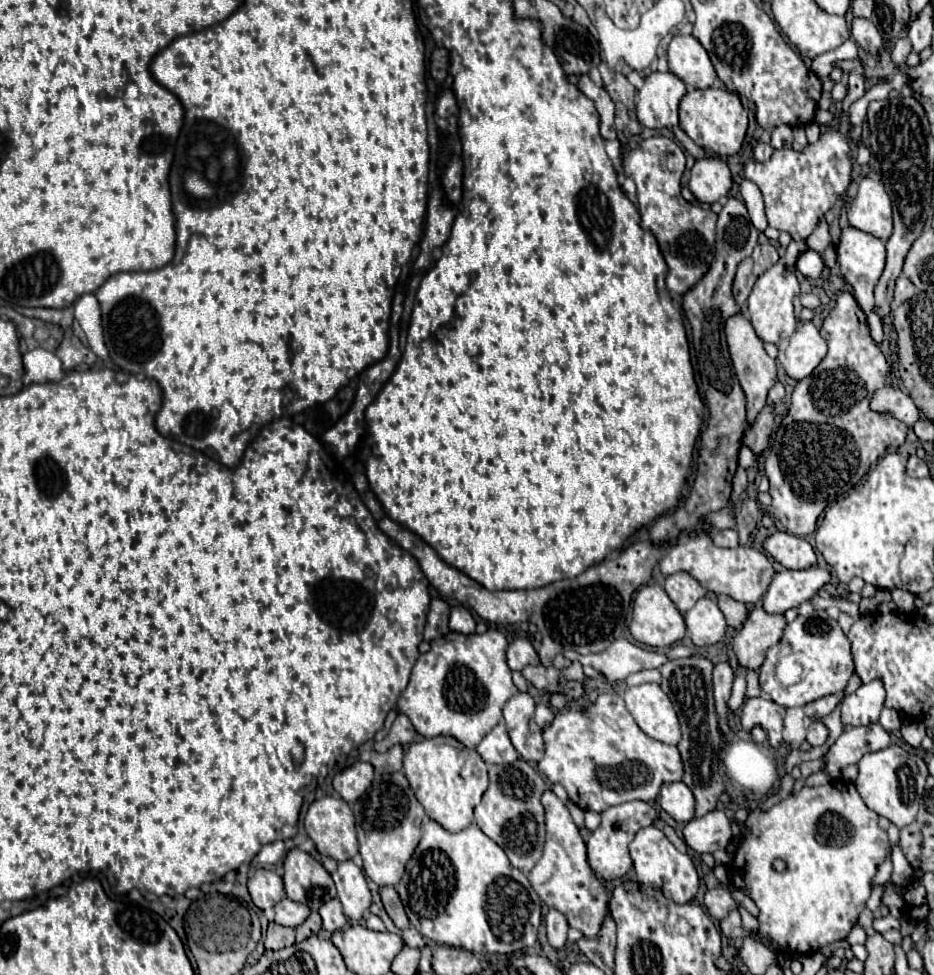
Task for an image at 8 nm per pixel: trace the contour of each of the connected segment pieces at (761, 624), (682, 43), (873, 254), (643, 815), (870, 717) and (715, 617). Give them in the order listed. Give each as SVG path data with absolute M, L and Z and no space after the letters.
M755 605L743 623L743 629L733 639L733 653L739 669L757 671L765 661L767 649L779 643L785 625L783 615L769 615L761 605Z
M675 35L667 51L669 71L687 87L709 89L717 81L717 73L703 45L693 35Z
M847 225L847 227L841 229L841 235L839 235L837 263L839 263L841 275L853 287L853 293L855 293L855 299L857 299L859 307L865 313L871 313L873 305L875 305L873 291L875 291L875 285L877 285L877 281L883 273L883 267L885 267L885 243L881 239L869 235L869 233L863 233L863 231Z
M627 801L621 805L609 807L601 813L601 825L591 833L591 837L587 841L587 857L589 857L591 867L603 881L621 879L631 871L633 861L629 857L627 847L633 841L635 833L643 827L649 827L655 821L655 817L657 817L655 807L651 803L643 803L643 801Z
M881 681L861 685L855 693L847 695L841 703L841 721L845 727L867 727L877 723L883 709L885 689Z
M707 597L699 599L695 607L685 613L685 623L689 637L697 647L717 645L727 631L723 613L719 611L717 603Z

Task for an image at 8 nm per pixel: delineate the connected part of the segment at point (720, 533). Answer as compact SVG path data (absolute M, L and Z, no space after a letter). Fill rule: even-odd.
M715 529L711 533L711 539L719 547L737 547L739 545L737 529Z

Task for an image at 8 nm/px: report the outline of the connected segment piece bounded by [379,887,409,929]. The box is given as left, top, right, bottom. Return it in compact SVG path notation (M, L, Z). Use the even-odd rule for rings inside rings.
M381 887L379 893L381 893L381 901L383 901L383 905L385 905L385 911L387 911L387 915L393 919L393 923L395 923L399 929L407 929L407 927L409 927L409 919L407 919L407 915L405 915L405 909L403 909L403 905L401 905L401 901L399 901L397 891L395 891L393 887Z

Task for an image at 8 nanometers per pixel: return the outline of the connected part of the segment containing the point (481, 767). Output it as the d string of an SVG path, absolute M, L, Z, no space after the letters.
M431 737L411 743L403 759L403 773L425 813L451 833L463 831L473 823L473 811L489 785L487 765L481 755L475 749L469 751L453 737Z

